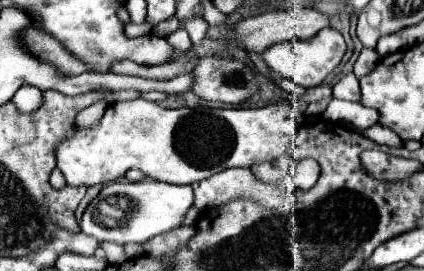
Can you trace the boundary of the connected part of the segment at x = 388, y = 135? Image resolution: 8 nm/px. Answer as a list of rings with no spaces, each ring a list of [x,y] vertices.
[[[380,124],[370,126],[370,128],[364,130],[362,134],[368,136],[370,140],[374,140],[376,144],[382,144],[382,146],[390,146],[390,148],[402,148],[402,146],[404,146],[402,140],[400,140],[392,130],[388,130],[388,128],[380,126]]]

